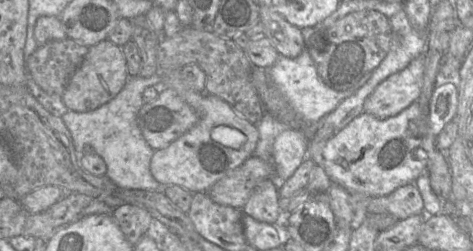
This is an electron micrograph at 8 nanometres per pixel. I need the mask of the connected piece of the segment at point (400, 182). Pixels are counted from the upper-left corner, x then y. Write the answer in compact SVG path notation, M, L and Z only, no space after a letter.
M440 81L431 95L427 114L417 102L385 119L362 112L326 141L313 141L312 137L308 144L308 153L313 162L324 169L332 183L342 186L349 193L367 197L385 196L414 182L427 172L427 155L422 148L423 137L427 133L436 137L454 119L457 105L456 85L453 82Z

